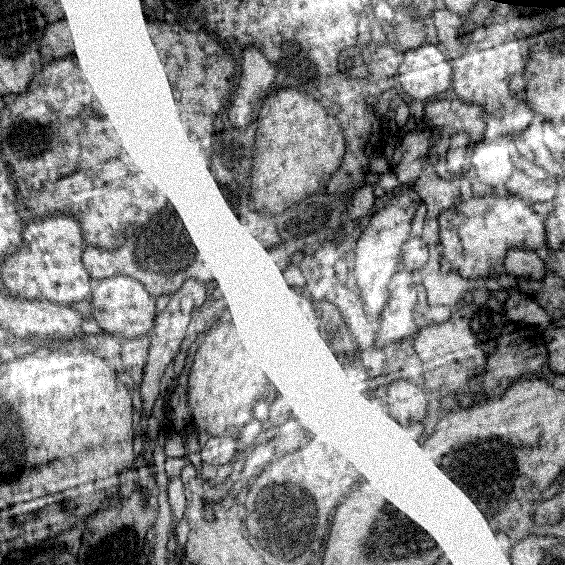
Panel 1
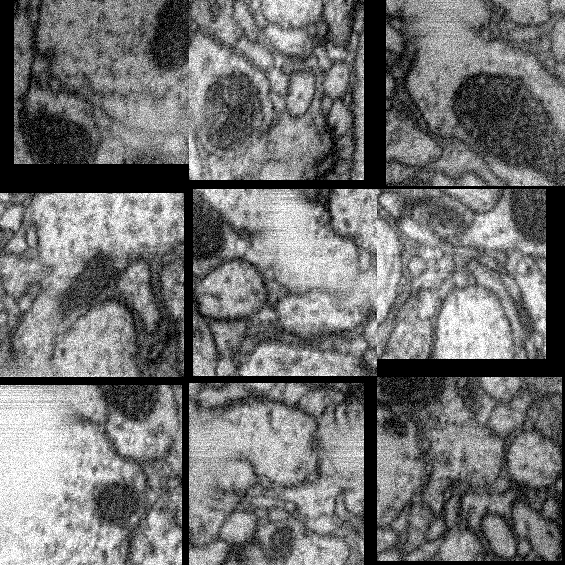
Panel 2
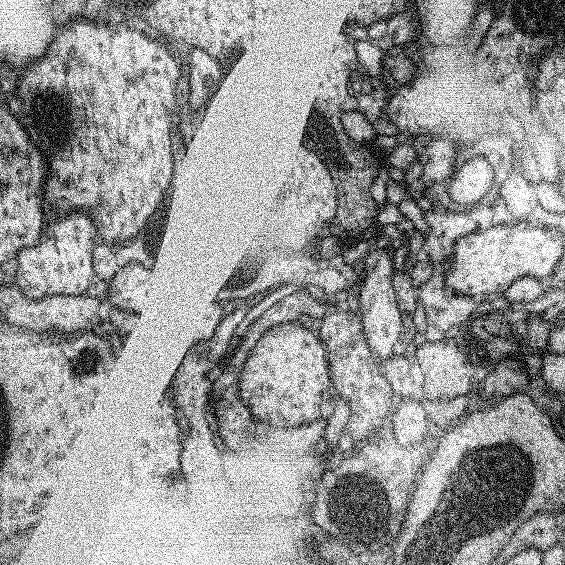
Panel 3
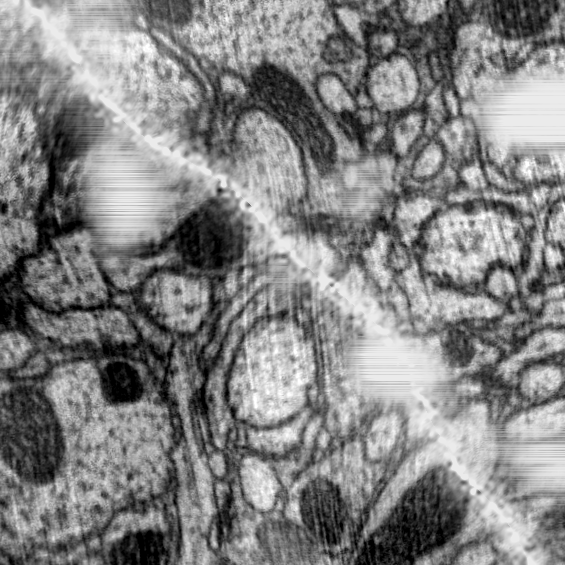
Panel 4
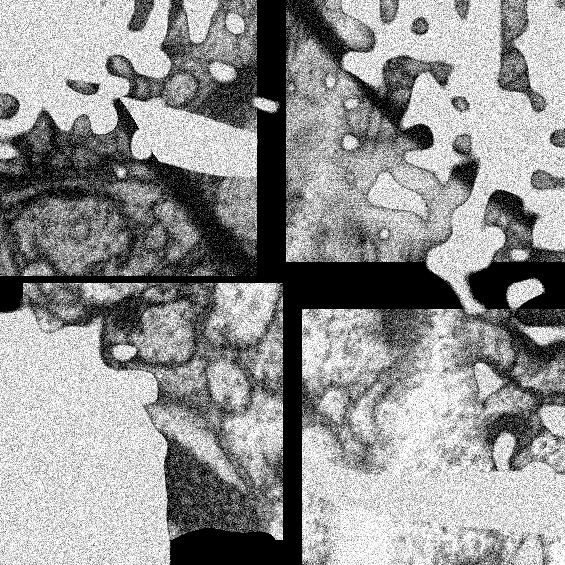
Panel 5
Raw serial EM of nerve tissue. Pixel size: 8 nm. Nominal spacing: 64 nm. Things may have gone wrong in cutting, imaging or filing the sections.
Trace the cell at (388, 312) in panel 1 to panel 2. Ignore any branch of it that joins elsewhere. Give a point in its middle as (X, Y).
(355, 496)

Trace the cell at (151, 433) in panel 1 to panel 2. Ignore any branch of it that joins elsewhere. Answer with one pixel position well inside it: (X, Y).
(358, 22)

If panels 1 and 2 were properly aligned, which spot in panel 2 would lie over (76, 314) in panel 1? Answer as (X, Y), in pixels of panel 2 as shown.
(290, 304)

